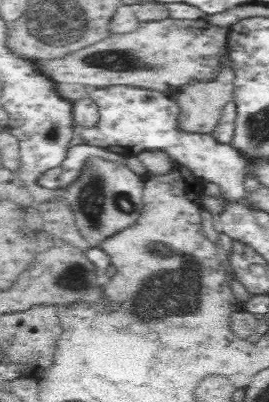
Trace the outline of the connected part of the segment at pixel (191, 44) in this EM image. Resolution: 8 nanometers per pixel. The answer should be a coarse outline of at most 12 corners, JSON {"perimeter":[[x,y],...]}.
{"perimeter":[[204,20],[139,22],[61,57],[55,84],[167,94],[213,80],[227,32]]}

